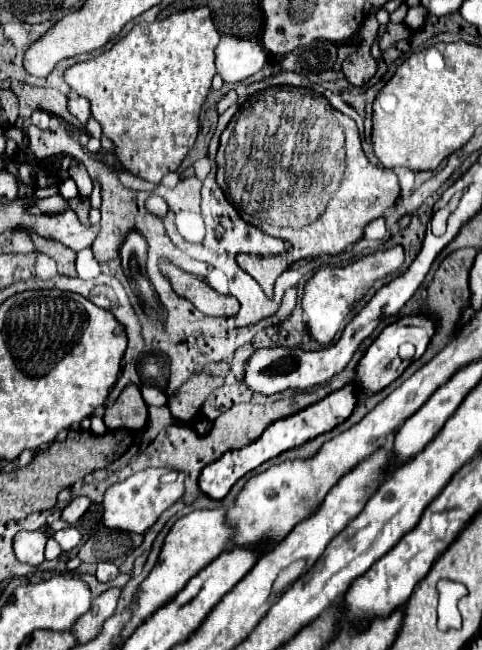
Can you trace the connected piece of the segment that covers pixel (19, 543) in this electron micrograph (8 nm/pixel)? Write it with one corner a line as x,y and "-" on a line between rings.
41,530
17,532
13,538
13,550
15,550
17,560
29,566
39,566
45,560
43,556
45,542
47,542
47,536

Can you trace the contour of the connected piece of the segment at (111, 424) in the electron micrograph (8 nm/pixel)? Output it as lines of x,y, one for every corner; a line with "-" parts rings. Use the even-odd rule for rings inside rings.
127,384
117,402
105,410
103,418
109,430
141,430
147,424
147,404
141,398
139,386

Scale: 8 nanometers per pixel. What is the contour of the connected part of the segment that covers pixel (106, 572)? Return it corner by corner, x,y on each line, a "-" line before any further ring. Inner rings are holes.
99,562
95,576
97,576
99,582
111,582
117,574
119,574
119,568
115,564
111,564
111,562

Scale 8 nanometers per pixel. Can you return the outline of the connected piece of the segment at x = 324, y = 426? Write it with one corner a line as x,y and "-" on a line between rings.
349,382
349,384
345,384
343,388
331,392
329,396
325,396
321,402
317,402
317,404
313,404
313,406
309,406
309,408
305,408
305,410
289,416
289,418
281,418
281,420
273,422
273,424
261,434
261,438
255,440
253,444
249,444
249,446
245,446
245,448
241,448
241,450
225,452
219,460
207,464
207,466
203,468
203,472
201,472
201,476
199,476
199,488
201,488
201,492
205,492
205,494
207,494
209,498
213,498
213,500
221,500
221,498
231,490
231,486
233,486
239,478
243,478
247,472
251,472
251,470
255,470
257,466
261,466
263,462
279,456
281,452
291,450
291,448
295,448
295,446
301,446
301,444
305,444
307,440
313,440
313,438
317,438
319,434
325,434
325,432
333,430
337,424
345,422
345,420
351,416
351,412
355,410
359,398
361,398
361,394
359,394
357,382

